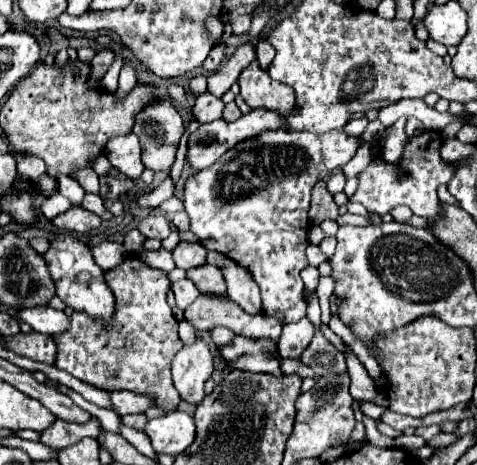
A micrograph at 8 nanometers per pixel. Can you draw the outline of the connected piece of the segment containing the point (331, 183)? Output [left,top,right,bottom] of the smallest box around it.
[328,171,346,193]

